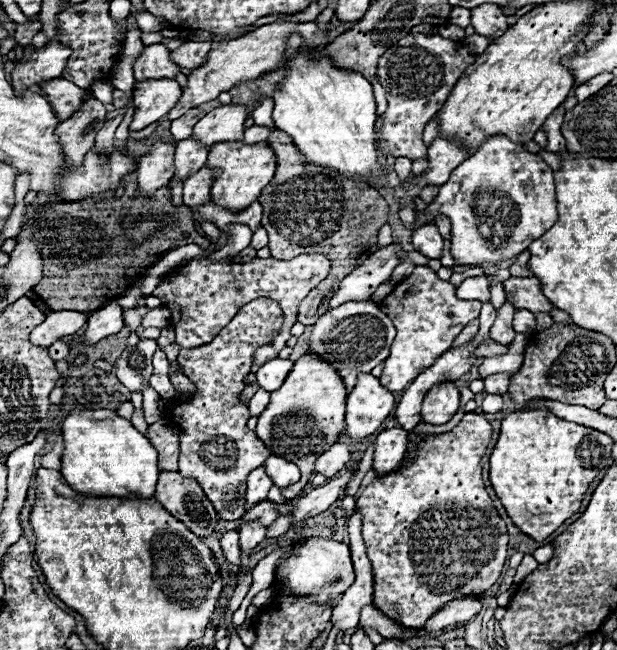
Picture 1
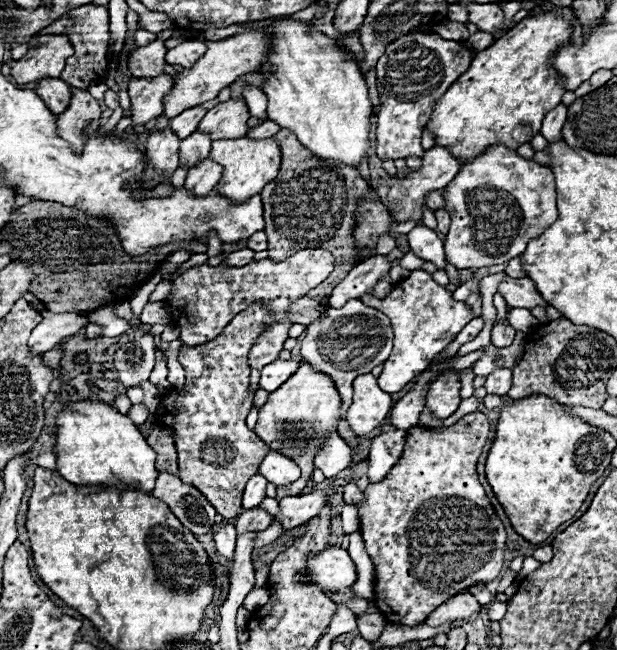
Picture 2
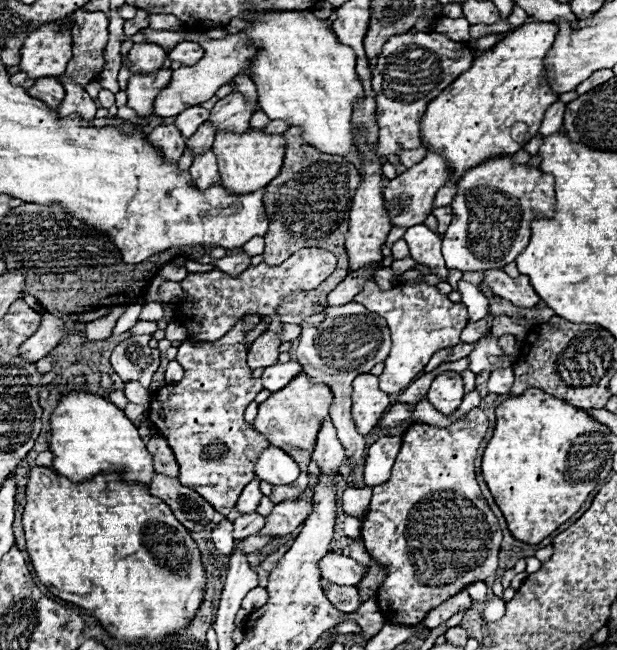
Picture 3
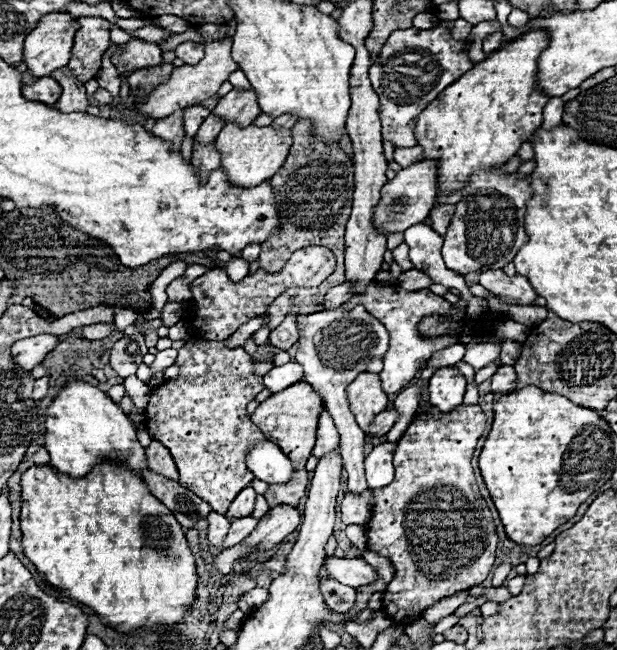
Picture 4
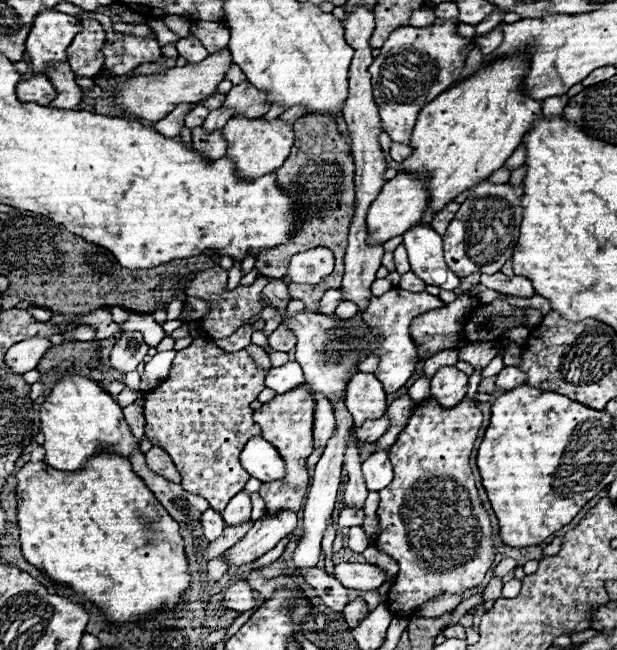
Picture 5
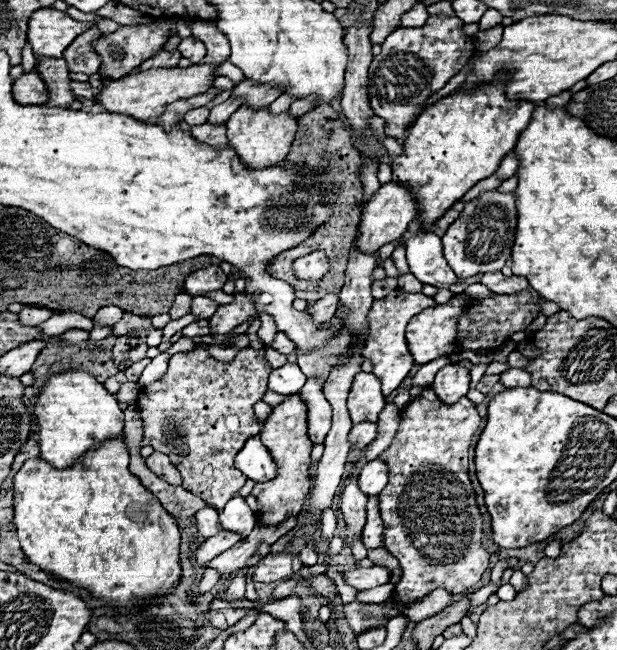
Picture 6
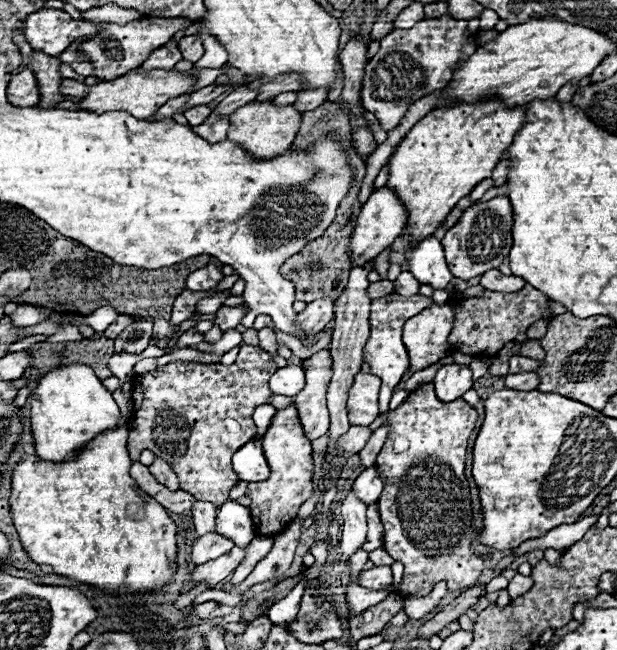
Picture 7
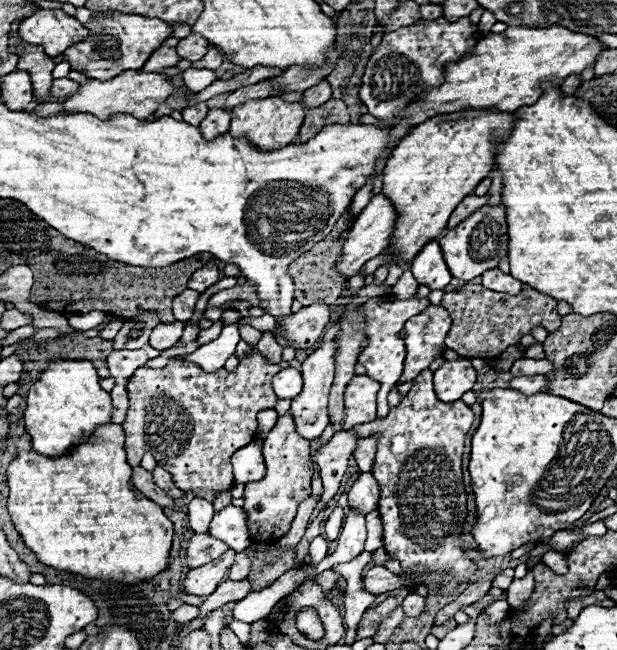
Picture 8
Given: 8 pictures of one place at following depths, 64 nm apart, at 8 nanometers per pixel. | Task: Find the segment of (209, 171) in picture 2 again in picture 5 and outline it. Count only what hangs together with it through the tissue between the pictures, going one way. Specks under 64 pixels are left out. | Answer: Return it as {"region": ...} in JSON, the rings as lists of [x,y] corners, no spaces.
{"region":[[[202,126],[192,130],[192,146],[196,152],[204,154],[208,160],[222,158],[226,154],[226,138],[222,136],[222,130],[206,132]]]}

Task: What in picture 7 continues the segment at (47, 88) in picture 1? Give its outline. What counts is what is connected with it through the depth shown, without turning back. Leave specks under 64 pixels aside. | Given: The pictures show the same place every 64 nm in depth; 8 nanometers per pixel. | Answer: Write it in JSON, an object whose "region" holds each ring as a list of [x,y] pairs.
{"region":[[[22,70],[18,74],[12,74],[6,90],[8,102],[16,108],[28,108],[38,104],[38,84],[34,80],[34,74],[30,70]]]}

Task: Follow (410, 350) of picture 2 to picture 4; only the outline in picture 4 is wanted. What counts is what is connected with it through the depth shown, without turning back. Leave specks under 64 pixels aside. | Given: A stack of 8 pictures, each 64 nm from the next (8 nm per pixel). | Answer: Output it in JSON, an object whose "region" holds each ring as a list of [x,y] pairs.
{"region":[[[370,284],[366,288],[364,294],[360,296],[354,296],[350,298],[348,302],[344,303],[342,307],[350,310],[356,306],[356,304],[362,304],[368,314],[372,314],[374,318],[378,318],[380,322],[384,322],[388,334],[390,334],[390,348],[388,352],[384,354],[384,368],[380,372],[380,380],[382,380],[382,388],[386,394],[396,394],[400,392],[418,372],[418,368],[422,368],[422,364],[436,352],[436,350],[442,350],[446,346],[452,346],[458,342],[458,338],[452,338],[452,336],[440,336],[440,338],[422,338],[416,334],[416,326],[420,324],[420,320],[428,314],[450,314],[452,320],[460,326],[462,324],[462,318],[464,318],[464,312],[456,312],[454,306],[450,302],[446,302],[442,296],[436,296],[432,294],[428,288],[424,290],[416,290],[416,292],[408,292],[400,286],[384,286],[384,288],[376,288],[374,284]]]}

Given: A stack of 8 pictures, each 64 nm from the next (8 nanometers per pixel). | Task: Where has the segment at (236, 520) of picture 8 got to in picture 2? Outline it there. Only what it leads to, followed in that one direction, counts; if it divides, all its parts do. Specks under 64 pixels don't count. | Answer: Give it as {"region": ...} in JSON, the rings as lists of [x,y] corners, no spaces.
{"region":[[[254,474],[254,478],[248,480],[246,492],[242,496],[244,510],[252,510],[254,506],[258,506],[266,498],[266,484],[268,482],[264,482],[264,478],[260,478],[260,474]]]}

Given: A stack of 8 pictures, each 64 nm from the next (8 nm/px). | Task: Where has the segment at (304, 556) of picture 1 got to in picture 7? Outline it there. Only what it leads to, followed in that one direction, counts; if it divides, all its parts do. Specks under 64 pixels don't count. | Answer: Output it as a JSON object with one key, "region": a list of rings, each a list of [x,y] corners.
{"region":[[[374,566],[358,576],[358,584],[368,590],[384,590],[392,586],[392,572],[390,566]]]}

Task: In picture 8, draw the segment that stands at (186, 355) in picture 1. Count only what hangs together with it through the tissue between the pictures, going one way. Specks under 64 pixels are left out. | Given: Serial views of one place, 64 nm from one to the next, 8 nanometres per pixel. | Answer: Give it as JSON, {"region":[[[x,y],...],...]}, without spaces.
{"region":[[[254,352],[252,356],[246,356],[240,360],[238,368],[234,372],[226,372],[224,368],[208,374],[200,366],[188,360],[170,360],[164,368],[148,368],[140,366],[130,380],[126,382],[128,390],[128,410],[126,418],[122,422],[124,432],[126,432],[126,454],[128,454],[128,464],[140,466],[140,460],[146,452],[150,452],[156,462],[168,470],[174,478],[174,484],[184,490],[184,492],[196,492],[198,498],[208,498],[210,502],[216,500],[220,492],[226,492],[232,488],[232,464],[230,456],[250,444],[256,436],[256,416],[260,410],[274,408],[276,406],[276,394],[272,394],[272,378],[280,372],[282,368],[276,364],[264,362],[264,358]]]}

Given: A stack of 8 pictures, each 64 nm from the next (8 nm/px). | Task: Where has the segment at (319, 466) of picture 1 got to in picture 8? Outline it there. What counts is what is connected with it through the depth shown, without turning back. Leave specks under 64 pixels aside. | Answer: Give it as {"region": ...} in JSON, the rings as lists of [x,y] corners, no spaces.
{"region":[[[322,342],[302,364],[302,378],[304,378],[304,388],[302,392],[292,400],[292,418],[294,418],[294,426],[296,432],[306,438],[306,440],[314,440],[318,438],[324,428],[328,426],[330,418],[328,418],[328,394],[332,388],[332,380],[334,380],[334,368],[336,368],[336,342]]]}

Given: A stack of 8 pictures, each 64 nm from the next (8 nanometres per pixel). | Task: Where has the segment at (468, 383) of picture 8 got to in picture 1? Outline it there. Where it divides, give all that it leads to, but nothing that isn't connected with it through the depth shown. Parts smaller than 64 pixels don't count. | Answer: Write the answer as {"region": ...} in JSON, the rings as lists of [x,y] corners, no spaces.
{"region":[[[440,382],[430,388],[422,402],[422,422],[446,424],[460,406],[460,394],[454,382]]]}

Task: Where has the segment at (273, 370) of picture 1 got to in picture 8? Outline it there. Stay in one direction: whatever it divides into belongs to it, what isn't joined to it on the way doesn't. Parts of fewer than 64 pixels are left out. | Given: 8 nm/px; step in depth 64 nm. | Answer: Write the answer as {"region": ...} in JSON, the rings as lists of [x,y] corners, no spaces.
{"region":[[[284,368],[280,374],[276,374],[272,386],[278,398],[292,400],[302,392],[302,374],[294,368]]]}

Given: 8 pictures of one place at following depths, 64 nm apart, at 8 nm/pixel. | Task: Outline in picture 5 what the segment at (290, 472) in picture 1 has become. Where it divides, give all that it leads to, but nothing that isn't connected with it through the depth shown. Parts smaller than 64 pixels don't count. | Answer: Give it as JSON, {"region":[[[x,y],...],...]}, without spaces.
{"region":[[[254,436],[244,450],[240,452],[242,468],[260,482],[280,480],[284,476],[284,460],[278,456],[276,448],[262,440],[262,436]]]}

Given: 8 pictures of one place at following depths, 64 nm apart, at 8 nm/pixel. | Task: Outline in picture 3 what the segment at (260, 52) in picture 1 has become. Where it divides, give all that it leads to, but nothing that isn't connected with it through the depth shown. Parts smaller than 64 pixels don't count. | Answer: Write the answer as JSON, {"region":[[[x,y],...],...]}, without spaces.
{"region":[[[240,32],[228,34],[222,40],[206,40],[204,42],[204,58],[198,64],[180,66],[178,70],[172,72],[170,84],[164,90],[160,90],[154,100],[154,114],[162,116],[162,118],[172,118],[172,116],[180,114],[182,110],[186,110],[188,106],[196,106],[196,104],[210,100],[218,92],[220,86],[232,82],[232,78],[238,72],[246,72],[256,50],[252,46],[244,46],[244,42],[246,42],[246,36]]]}

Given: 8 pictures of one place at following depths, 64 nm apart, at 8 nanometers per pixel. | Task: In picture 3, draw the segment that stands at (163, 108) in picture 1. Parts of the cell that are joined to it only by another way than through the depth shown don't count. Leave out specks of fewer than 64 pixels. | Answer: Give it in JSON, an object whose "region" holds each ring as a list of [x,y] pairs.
{"region":[[[160,68],[152,74],[132,74],[128,80],[128,106],[136,110],[138,116],[150,116],[152,114],[152,102],[164,86],[170,82],[170,68]]]}

